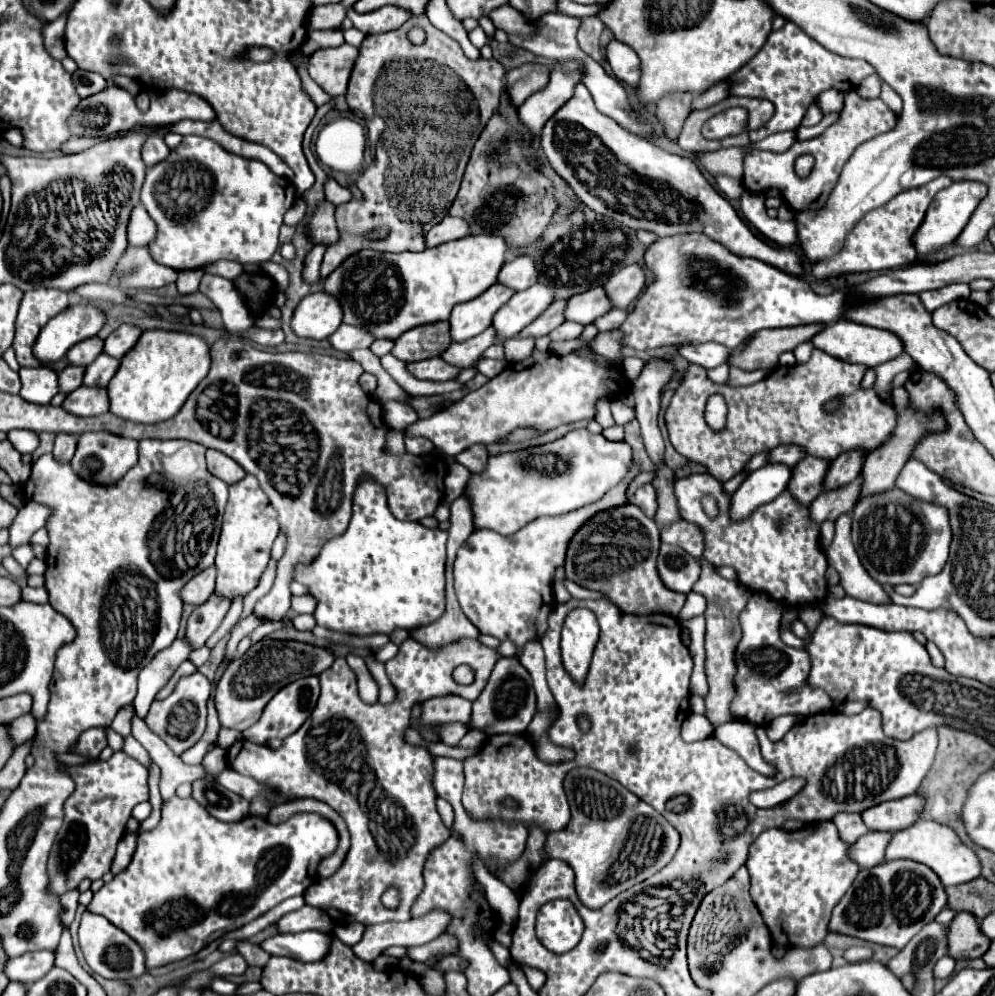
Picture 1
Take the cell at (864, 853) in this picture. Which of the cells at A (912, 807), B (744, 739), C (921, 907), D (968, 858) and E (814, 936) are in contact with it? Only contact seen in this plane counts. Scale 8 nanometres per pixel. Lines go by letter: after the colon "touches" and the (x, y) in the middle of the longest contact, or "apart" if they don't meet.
A: touches (881, 831)
B: apart
C: touches (871, 866)
D: touches (886, 847)
E: touches (850, 859)

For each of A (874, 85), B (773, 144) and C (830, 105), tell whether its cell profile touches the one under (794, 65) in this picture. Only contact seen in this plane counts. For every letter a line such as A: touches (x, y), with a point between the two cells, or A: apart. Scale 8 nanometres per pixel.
A: touches (864, 79)
B: touches (775, 132)
C: touches (827, 90)

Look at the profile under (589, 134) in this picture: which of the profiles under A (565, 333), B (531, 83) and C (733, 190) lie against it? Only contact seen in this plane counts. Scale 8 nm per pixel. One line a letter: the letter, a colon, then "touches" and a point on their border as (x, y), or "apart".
A: apart
B: apart
C: touches (721, 193)

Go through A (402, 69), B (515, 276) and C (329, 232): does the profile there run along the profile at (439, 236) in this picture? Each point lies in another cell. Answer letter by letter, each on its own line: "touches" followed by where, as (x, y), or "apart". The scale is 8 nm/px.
A: touches (430, 229)
B: apart
C: apart

